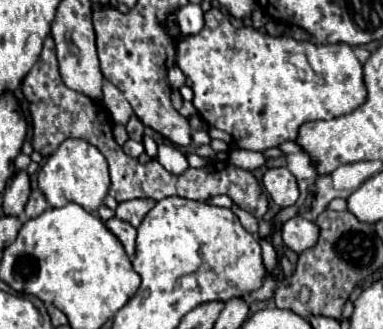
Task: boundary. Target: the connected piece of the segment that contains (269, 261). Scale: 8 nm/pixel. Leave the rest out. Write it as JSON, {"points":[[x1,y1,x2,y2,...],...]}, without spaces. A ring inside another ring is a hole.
{"points":[[261,239,259,243,262,249,263,264,267,272,271,272,278,264,278,254,269,239]]}

